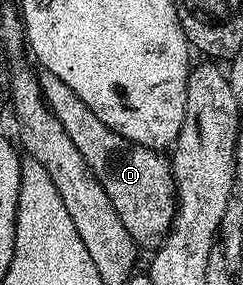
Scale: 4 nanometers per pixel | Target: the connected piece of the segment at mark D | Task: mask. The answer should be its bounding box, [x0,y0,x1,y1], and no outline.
[39,72,175,249]

